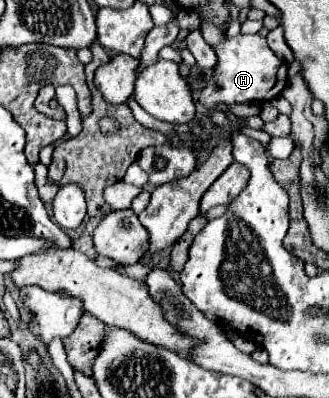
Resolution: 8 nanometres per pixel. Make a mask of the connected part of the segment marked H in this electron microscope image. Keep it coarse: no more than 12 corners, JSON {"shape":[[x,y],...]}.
{"shape":[[259,34],[215,44],[217,66],[199,96],[207,110],[267,102],[287,64]]}

